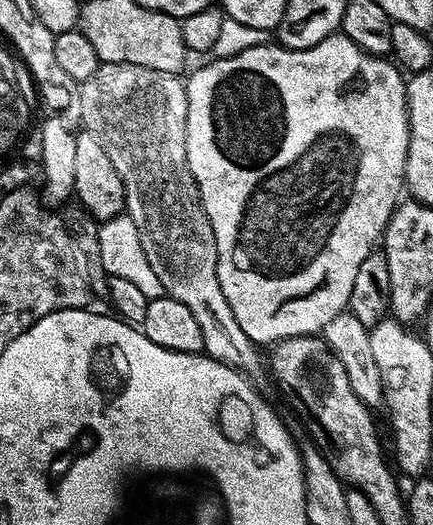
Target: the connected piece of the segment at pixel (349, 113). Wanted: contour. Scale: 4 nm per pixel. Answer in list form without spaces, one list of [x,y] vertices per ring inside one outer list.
[[[340,33],[328,35],[311,49],[289,51],[280,45],[259,46],[227,56],[226,59],[214,58],[212,62],[199,68],[185,83],[187,161],[215,233],[217,272],[219,285],[223,285],[223,297],[227,297],[227,305],[231,305],[231,313],[235,313],[235,321],[239,321],[239,329],[247,333],[250,344],[272,345],[280,339],[317,335],[324,332],[326,325],[348,308],[351,285],[355,285],[355,273],[359,273],[359,265],[363,265],[363,261],[367,261],[367,257],[378,246],[402,198],[409,148],[406,76],[396,62],[367,53],[355,45],[355,41]]]

